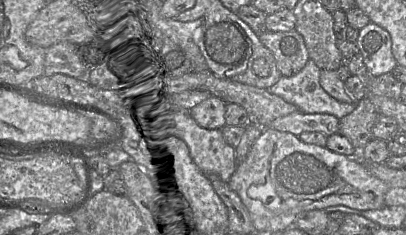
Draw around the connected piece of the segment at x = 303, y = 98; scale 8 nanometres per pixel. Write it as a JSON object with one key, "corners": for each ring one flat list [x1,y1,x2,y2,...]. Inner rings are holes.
{"corners":[[309,59,303,69,297,74,288,77,281,76,277,83,267,90,295,105,303,113,327,113,341,119,355,109,357,102,344,103,331,97,320,85,320,73,321,69,313,60]]}

